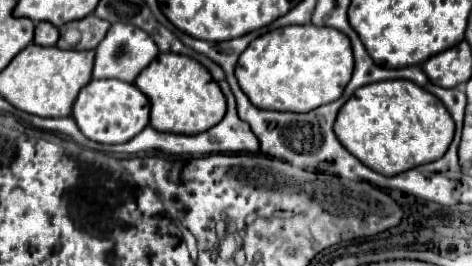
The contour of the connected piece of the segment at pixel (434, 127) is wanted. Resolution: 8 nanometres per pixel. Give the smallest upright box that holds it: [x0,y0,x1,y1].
[334,80,454,176]

